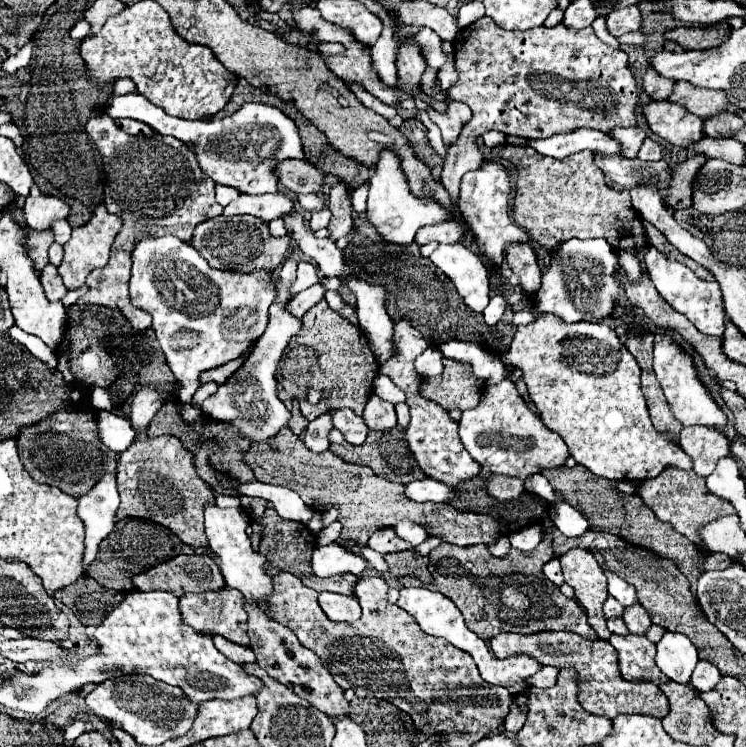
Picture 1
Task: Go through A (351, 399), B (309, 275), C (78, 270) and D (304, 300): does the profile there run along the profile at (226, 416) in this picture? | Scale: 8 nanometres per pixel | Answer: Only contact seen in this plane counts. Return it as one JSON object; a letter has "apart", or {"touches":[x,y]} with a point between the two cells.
{"A":{"touches":[285,350]},"B":{"touches":[295,278]},"C":"apart","D":{"touches":[290,310]}}

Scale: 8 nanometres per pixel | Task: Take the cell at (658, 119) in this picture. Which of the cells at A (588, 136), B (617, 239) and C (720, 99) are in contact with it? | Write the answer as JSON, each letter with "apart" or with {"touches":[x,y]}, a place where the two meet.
{"A":"apart","B":"apart","C":{"touches":[686,108]}}

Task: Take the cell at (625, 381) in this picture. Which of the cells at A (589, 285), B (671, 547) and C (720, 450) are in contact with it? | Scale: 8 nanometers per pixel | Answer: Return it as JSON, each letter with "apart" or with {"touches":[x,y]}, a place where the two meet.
{"A":{"touches":[570,322]},"B":{"touches":[594,474]},"C":{"touches":[686,454]}}

